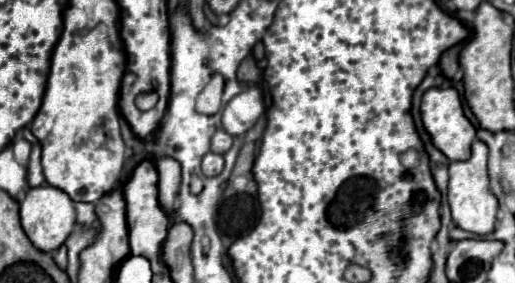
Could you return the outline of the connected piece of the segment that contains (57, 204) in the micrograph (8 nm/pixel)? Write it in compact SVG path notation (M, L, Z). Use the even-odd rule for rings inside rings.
M49 184L29 188L25 200L21 202L21 226L33 246L43 252L53 252L67 240L75 226L75 202L63 190Z

